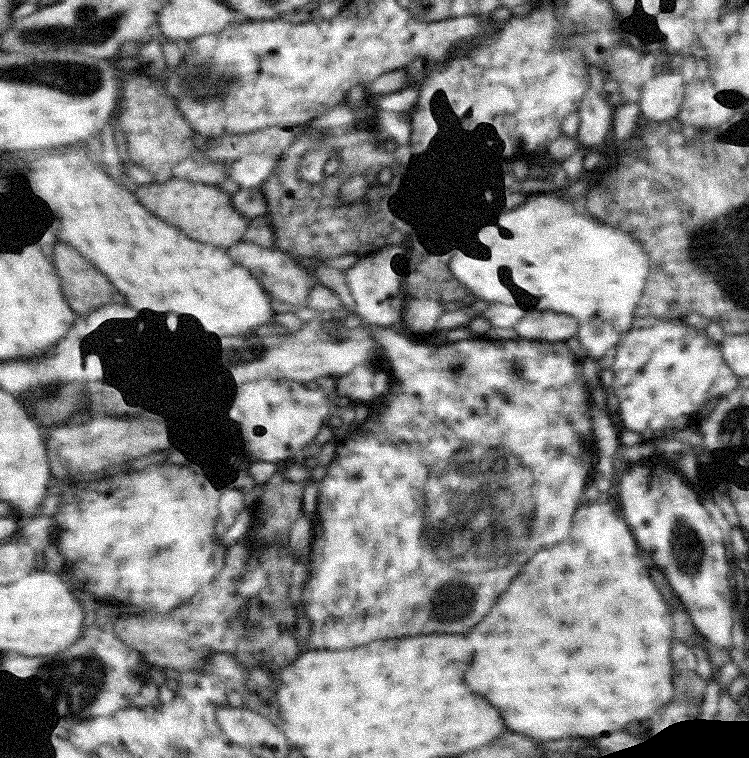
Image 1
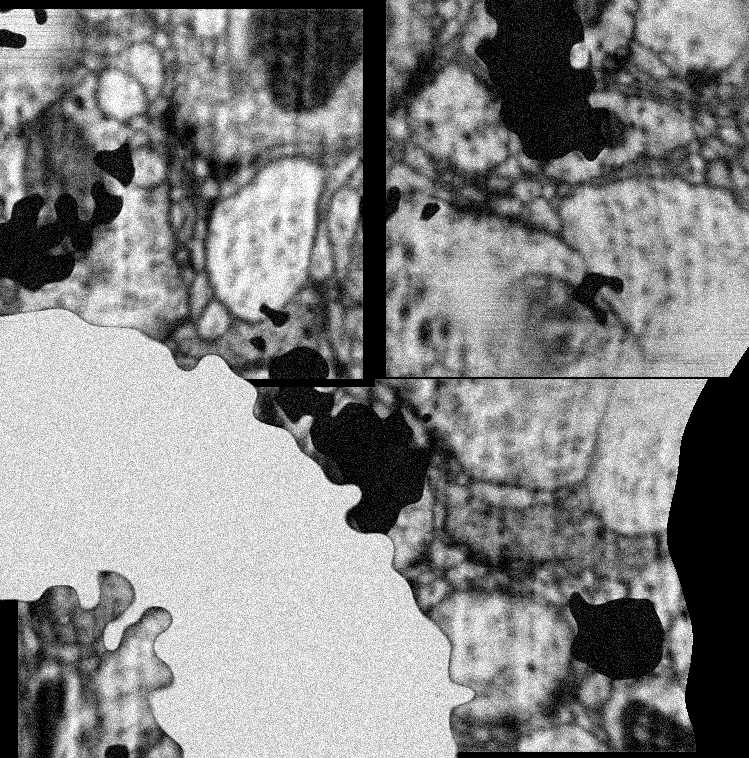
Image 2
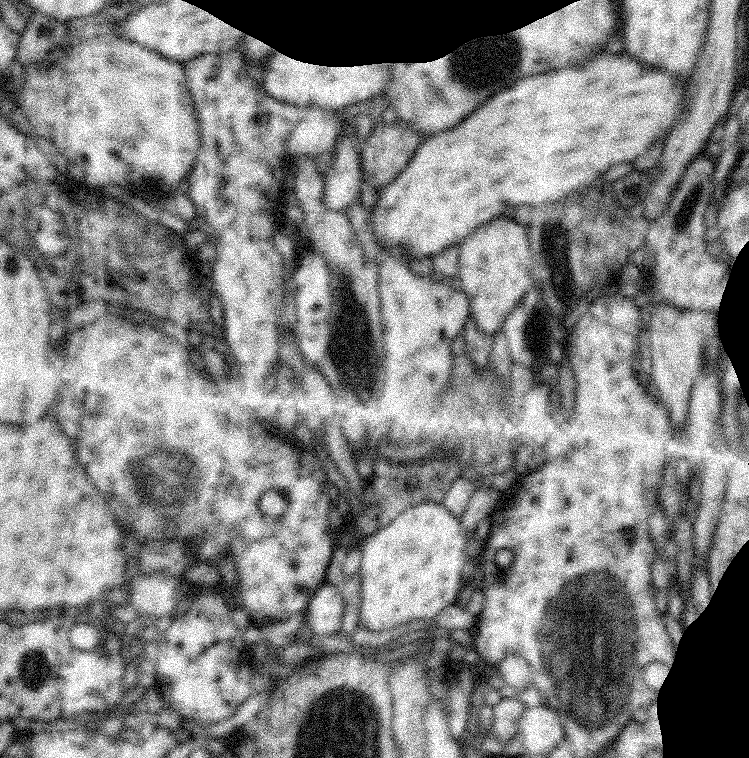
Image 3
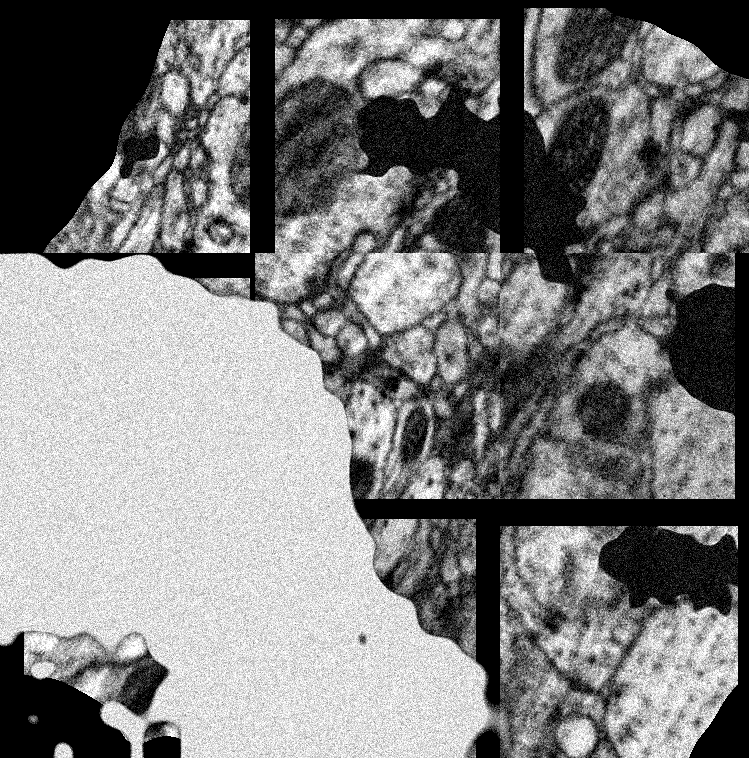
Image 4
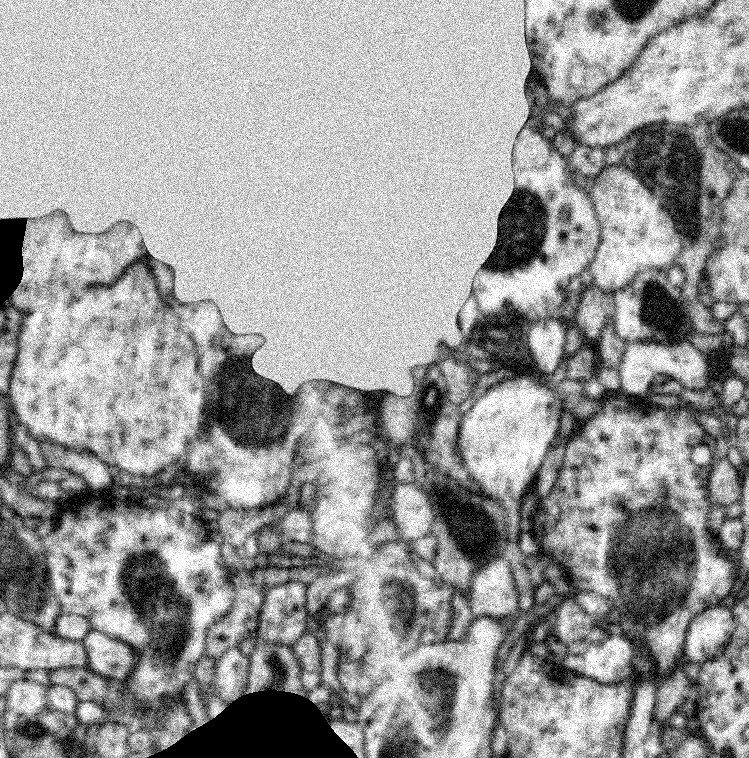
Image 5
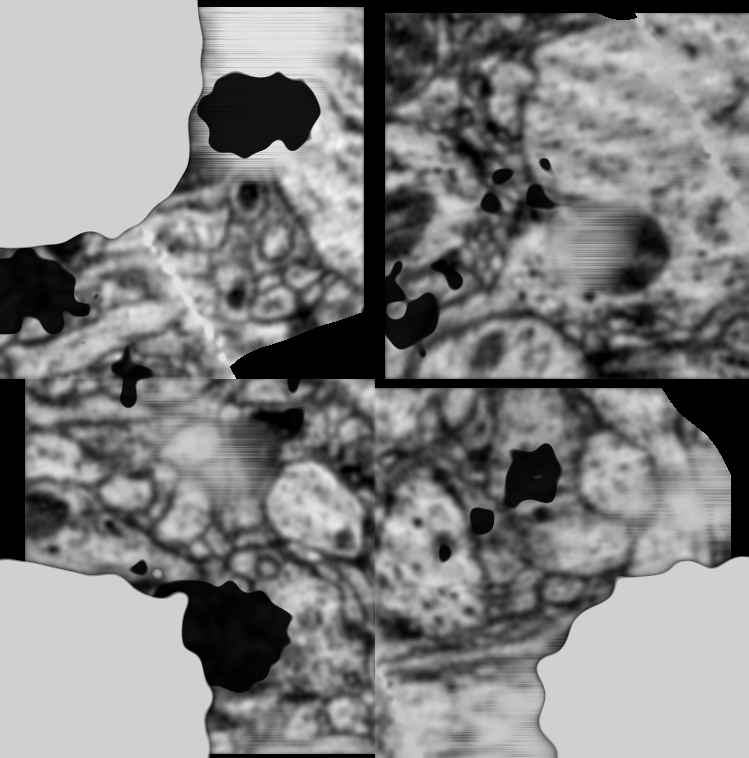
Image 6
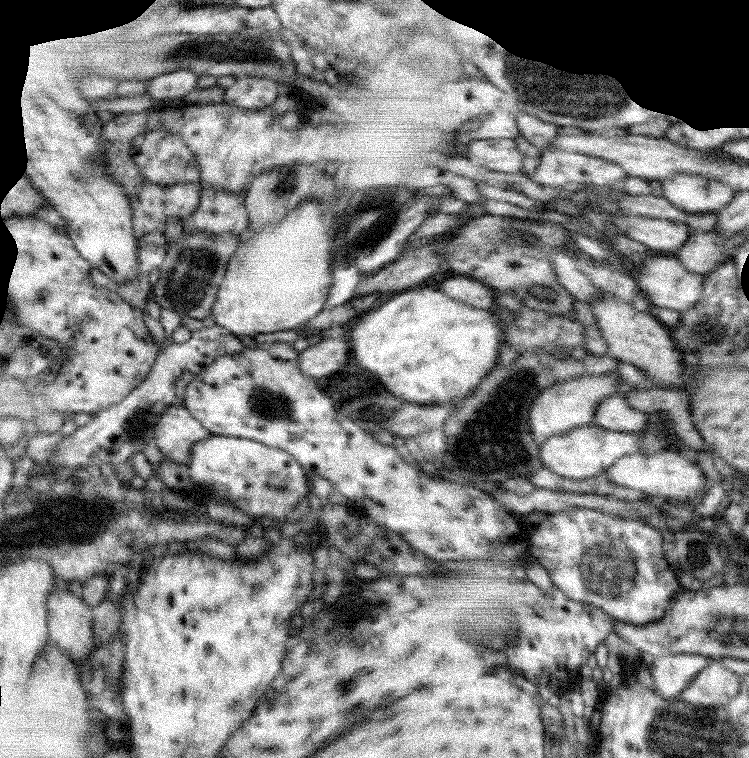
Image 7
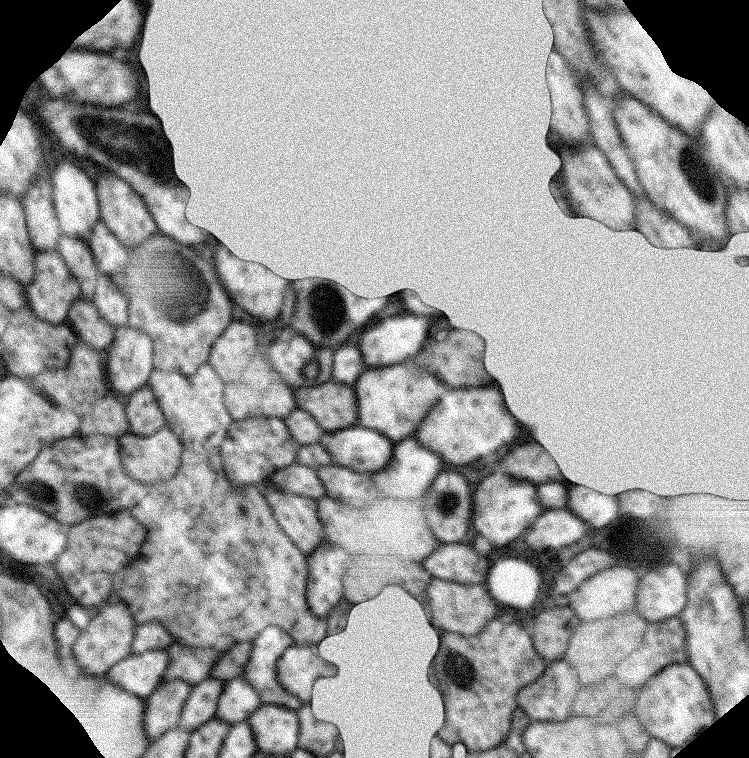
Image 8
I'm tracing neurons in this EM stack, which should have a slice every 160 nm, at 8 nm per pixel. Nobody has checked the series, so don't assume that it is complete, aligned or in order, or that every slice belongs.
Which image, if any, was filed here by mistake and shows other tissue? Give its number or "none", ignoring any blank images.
8

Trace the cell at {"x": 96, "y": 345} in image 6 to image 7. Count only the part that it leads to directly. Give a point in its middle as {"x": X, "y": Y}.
{"x": 457, "y": 103}

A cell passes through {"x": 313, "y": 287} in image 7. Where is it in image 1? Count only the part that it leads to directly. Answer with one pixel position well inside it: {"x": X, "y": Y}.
{"x": 204, "y": 213}

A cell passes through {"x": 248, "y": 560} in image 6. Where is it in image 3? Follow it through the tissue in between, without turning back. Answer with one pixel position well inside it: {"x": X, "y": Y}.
{"x": 573, "y": 606}

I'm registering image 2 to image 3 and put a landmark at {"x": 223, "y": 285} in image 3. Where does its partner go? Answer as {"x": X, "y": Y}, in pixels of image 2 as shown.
{"x": 425, "y": 520}

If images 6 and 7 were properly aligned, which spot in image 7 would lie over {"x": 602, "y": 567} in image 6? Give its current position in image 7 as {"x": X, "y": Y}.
{"x": 76, "y": 588}

